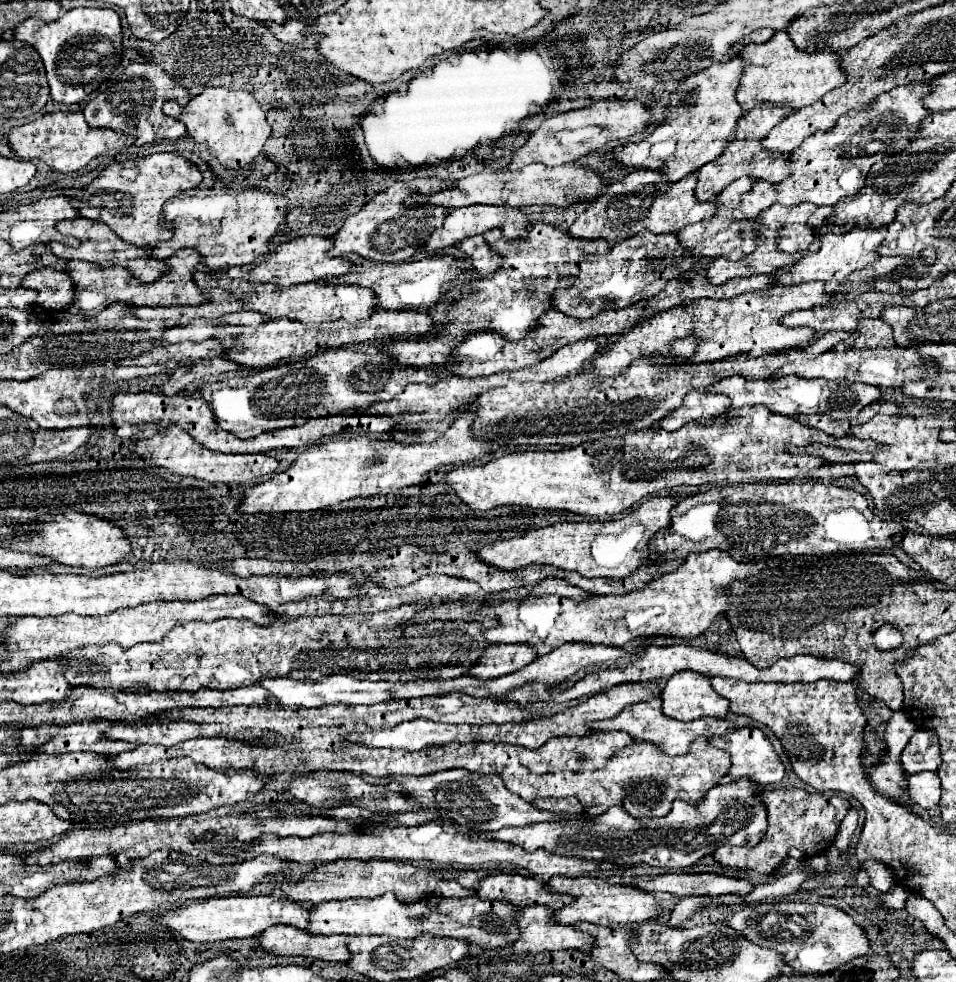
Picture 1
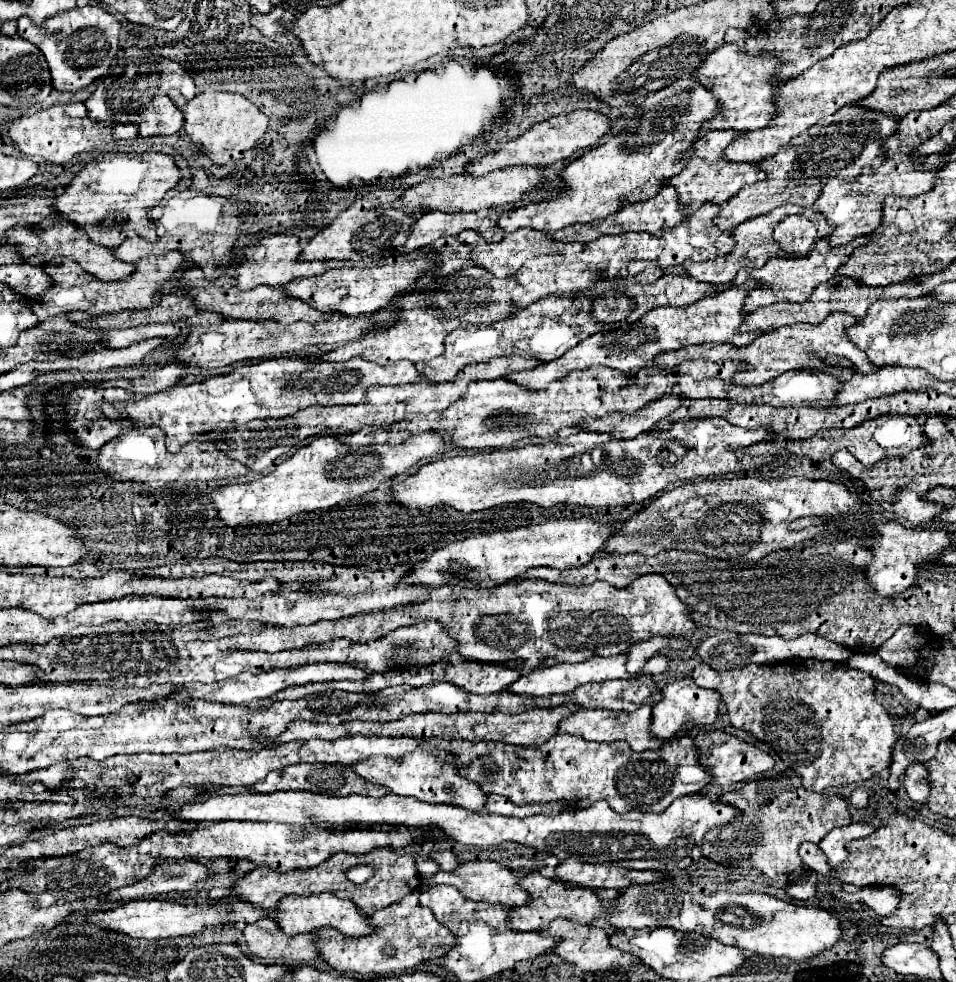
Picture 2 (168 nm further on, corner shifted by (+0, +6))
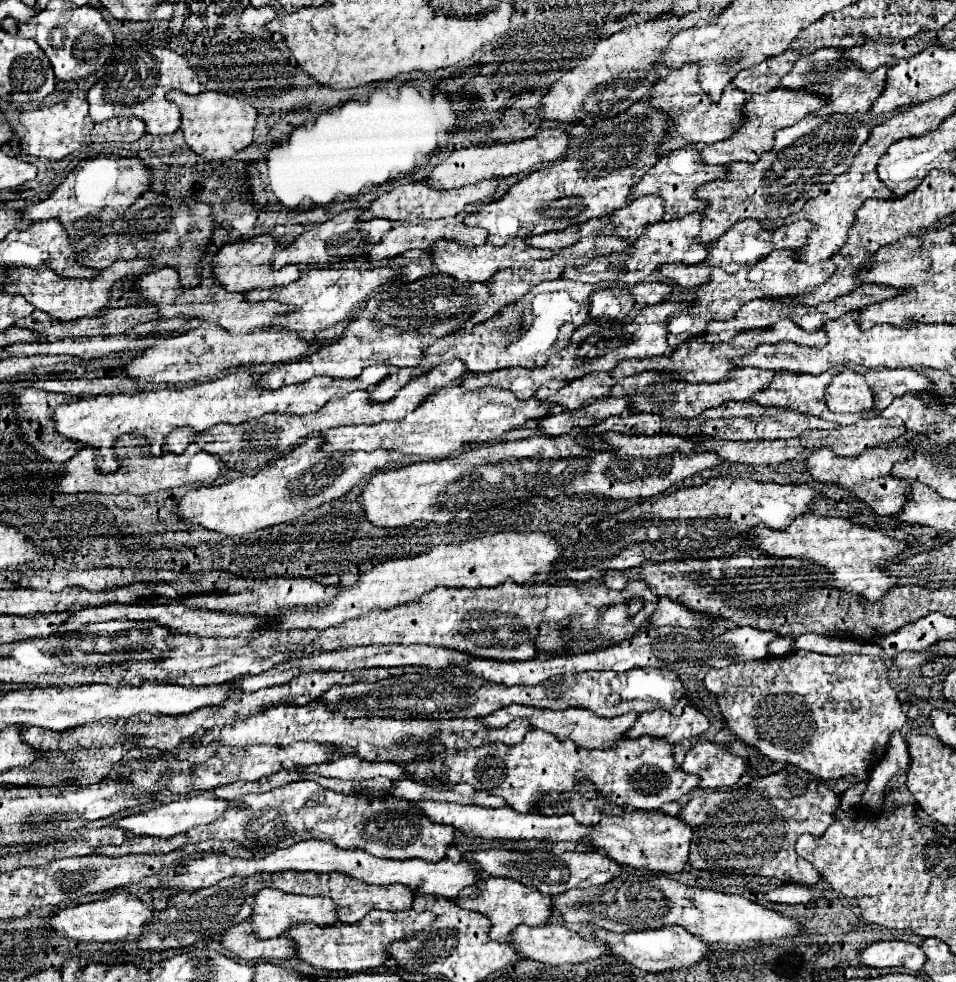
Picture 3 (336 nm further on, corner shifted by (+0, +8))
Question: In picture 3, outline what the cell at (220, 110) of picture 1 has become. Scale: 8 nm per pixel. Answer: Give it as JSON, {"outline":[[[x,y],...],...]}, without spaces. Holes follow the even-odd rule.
{"outline":[[[170,91],[168,101],[174,101],[182,113],[182,131],[184,131],[184,141],[188,147],[196,153],[202,155],[204,159],[228,159],[236,151],[242,151],[252,143],[252,131],[256,123],[256,109],[240,101],[232,95],[224,93],[198,93],[198,95],[188,95],[184,91]]]}

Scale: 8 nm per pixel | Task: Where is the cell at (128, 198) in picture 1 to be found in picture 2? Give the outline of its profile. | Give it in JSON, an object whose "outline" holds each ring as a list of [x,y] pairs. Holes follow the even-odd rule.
{"outline":[[[106,153],[90,161],[74,177],[74,181],[66,187],[66,191],[56,197],[54,205],[68,221],[80,225],[94,243],[100,243],[104,247],[118,247],[128,237],[130,231],[134,231],[136,235],[148,241],[156,241],[158,239],[156,227],[154,227],[154,221],[148,217],[148,211],[156,207],[162,201],[164,193],[168,189],[174,189],[180,179],[182,179],[182,173],[172,155],[166,155],[166,153]]]}

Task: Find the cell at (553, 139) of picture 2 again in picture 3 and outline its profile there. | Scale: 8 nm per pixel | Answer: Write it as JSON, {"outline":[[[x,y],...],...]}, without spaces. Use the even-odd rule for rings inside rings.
{"outline":[[[544,129],[536,137],[518,141],[518,143],[504,143],[504,145],[492,145],[492,147],[464,147],[454,151],[444,163],[436,165],[426,177],[426,183],[432,189],[442,191],[442,189],[458,189],[470,183],[478,183],[482,179],[518,175],[528,169],[538,169],[544,163],[560,159],[568,143],[570,143],[570,137],[566,133],[560,133],[558,129]]]}

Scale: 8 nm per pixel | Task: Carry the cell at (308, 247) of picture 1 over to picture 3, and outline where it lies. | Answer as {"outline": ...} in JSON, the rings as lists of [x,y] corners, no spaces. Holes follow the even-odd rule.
{"outline":[[[256,235],[250,239],[242,239],[236,243],[226,243],[224,247],[218,249],[218,253],[214,255],[212,261],[212,271],[214,271],[214,279],[228,291],[252,291],[256,287],[284,287],[292,281],[296,281],[296,277],[302,275],[302,265],[286,265],[280,271],[272,269],[270,261],[272,255],[276,251],[276,241],[272,235]]]}

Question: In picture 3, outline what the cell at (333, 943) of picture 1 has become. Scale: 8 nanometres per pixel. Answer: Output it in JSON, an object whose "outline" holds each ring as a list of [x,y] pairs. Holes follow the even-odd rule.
{"outline":[[[248,921],[232,925],[224,937],[222,945],[232,951],[238,959],[244,961],[270,961],[270,959],[290,959],[296,955],[294,941],[288,937],[274,937],[274,939],[256,939]]]}

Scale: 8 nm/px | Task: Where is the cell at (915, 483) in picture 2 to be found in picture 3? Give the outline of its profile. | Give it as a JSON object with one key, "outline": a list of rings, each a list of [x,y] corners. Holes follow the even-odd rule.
{"outline":[[[900,447],[866,449],[864,453],[860,453],[860,457],[838,457],[830,449],[818,449],[806,459],[806,471],[820,483],[836,483],[848,489],[854,497],[870,505],[876,515],[896,515],[906,503],[906,491],[910,489],[910,485],[904,479],[892,477],[890,469],[896,461],[902,461],[906,457],[908,453],[902,453]]]}

